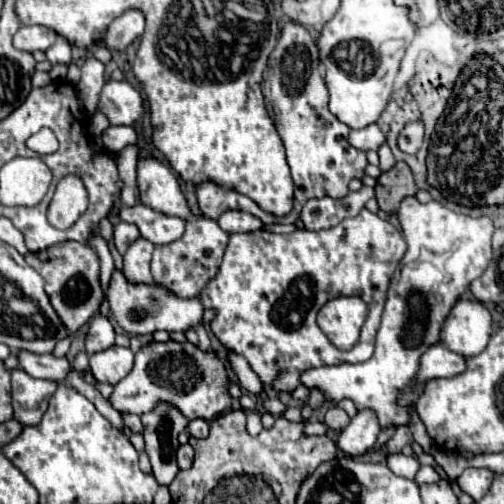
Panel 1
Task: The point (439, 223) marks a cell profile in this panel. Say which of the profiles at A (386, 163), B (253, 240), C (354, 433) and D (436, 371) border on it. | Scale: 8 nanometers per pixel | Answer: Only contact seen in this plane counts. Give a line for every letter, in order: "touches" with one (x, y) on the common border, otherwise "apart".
A: apart
B: touches (380, 316)
C: touches (374, 414)
D: touches (421, 357)

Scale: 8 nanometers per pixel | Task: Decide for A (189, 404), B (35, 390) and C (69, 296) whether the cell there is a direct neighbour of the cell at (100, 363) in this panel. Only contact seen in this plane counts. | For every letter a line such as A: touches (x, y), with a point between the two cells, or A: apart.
A: touches (128, 373)
B: apart
C: apart

